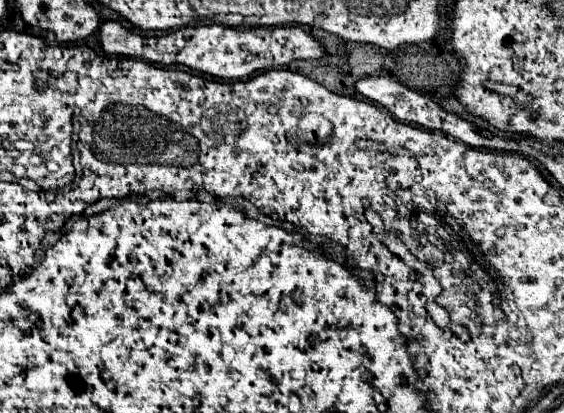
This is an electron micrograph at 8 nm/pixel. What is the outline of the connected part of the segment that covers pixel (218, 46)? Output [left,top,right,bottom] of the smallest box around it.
[99,21,323,81]

